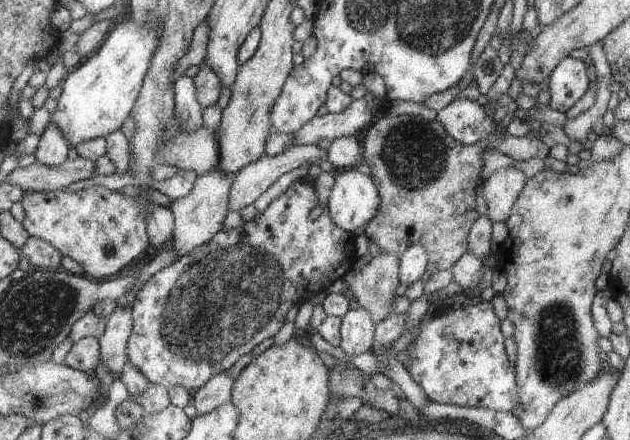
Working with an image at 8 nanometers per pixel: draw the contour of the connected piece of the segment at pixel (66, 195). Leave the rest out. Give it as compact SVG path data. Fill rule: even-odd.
M93 186L88 190L67 191L60 189L49 193L25 193L20 201L25 209L22 224L30 237L42 239L51 244L61 255L68 256L83 266L83 270L92 278L105 278L117 274L121 268L131 264L147 246L148 210L140 203L144 197L127 198L119 191L111 191L103 186Z

